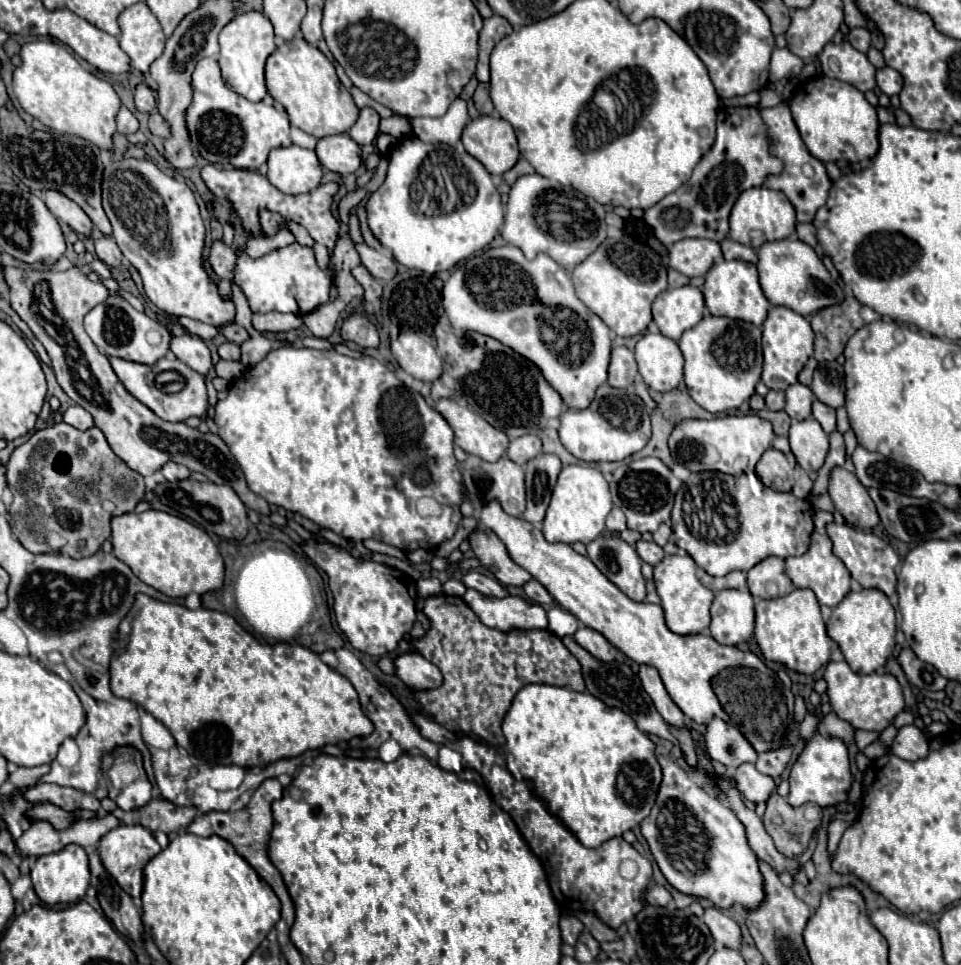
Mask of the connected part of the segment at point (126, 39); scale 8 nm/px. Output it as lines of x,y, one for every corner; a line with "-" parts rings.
137,3
119,15
121,49
129,55
133,69
145,73
163,53
165,35
155,13
147,3

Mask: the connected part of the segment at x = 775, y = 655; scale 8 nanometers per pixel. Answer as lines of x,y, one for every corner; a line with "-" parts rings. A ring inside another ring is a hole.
795,589
793,593
777,599
757,599
755,617
755,639
767,661
783,663
789,669
807,675
813,675
829,663
835,641
825,631
821,609
811,589

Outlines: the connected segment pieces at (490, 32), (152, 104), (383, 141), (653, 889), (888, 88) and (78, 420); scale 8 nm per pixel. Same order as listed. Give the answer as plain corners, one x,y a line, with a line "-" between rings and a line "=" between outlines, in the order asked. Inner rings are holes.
493,15
491,19
485,19
483,31
479,33
479,63
477,63
477,81
489,83
489,55
495,49
495,45
513,33
513,27
507,23
507,19
=
139,85
137,87
137,91
135,91
135,105
143,113
151,113
157,107
155,95
153,95
153,91
147,85
=
379,134
376,139
377,149
381,154
385,154
397,143
397,139
388,134
=
653,883
653,885
647,889
647,893
645,893
645,901
647,901
649,905
667,907
667,905
673,901
673,897
671,897
671,893
669,893
665,887
659,887
657,883
=
883,67
877,69
877,85
885,95
897,95
903,87
903,77
899,75
899,71
891,69
891,67
=
73,405
73,407
69,407
65,413
63,413
63,421
65,423
69,423
69,425
73,425
75,429
79,429
79,431
87,431
87,429
91,429
94,426
94,420
83,407
79,407
79,405

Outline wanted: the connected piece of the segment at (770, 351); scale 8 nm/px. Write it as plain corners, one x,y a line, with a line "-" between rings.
771,307
763,323
763,383
775,391
785,391
789,385
797,383
799,371
813,355
813,339
813,329
803,315
789,307

